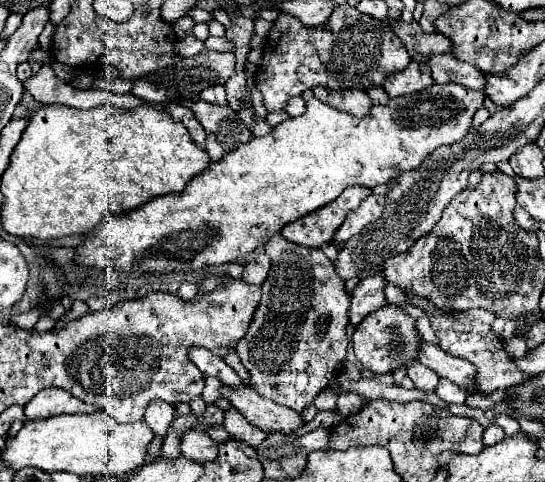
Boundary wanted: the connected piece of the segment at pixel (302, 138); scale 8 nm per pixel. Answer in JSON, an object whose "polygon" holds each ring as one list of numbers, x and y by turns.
{"polygon":[[435,83,431,85,429,89,423,89,419,93,411,93,411,95,405,95,405,97,395,97,391,99,387,105,375,105,371,115,369,117,353,117,353,115,347,115,343,111,337,111,325,103,321,103,317,97,313,97,311,101,307,101,307,111,301,115,301,117,295,117,295,119,287,119,283,123,279,123,273,133,265,135,265,137,253,137,249,143,243,143,239,145,233,153,225,155,221,161,217,163,211,163,207,171,199,173,197,177,193,177,187,187,183,189,181,195,175,195,175,193,169,193,169,195,161,195,161,197,155,197,151,201,147,201,145,205,133,209,133,211,127,211,127,213,121,213,121,215,111,215,111,217,105,217,105,221,89,233,89,237,85,239,85,243,81,243,77,249,79,249,79,261,83,265,97,265,101,269,121,269,127,277,141,277,141,275,147,275,147,273,169,273,169,271,197,271,197,269,205,269,205,267,215,267,215,265,221,265,221,263,227,263,227,261,241,261,245,259,253,249,257,249,259,245,265,245,275,233,279,233,287,223,291,221,297,221,299,217,335,201,345,187,349,185,363,185,363,187,377,187,377,185,383,185,387,183,391,177,395,177,399,171,411,171,415,167,421,167,421,163,441,145,451,145,451,143,457,143,461,141,467,133,469,133,469,127,471,127,471,121,473,121,473,115,475,111,483,105,485,101,485,95,481,91,471,91,459,83]]}

